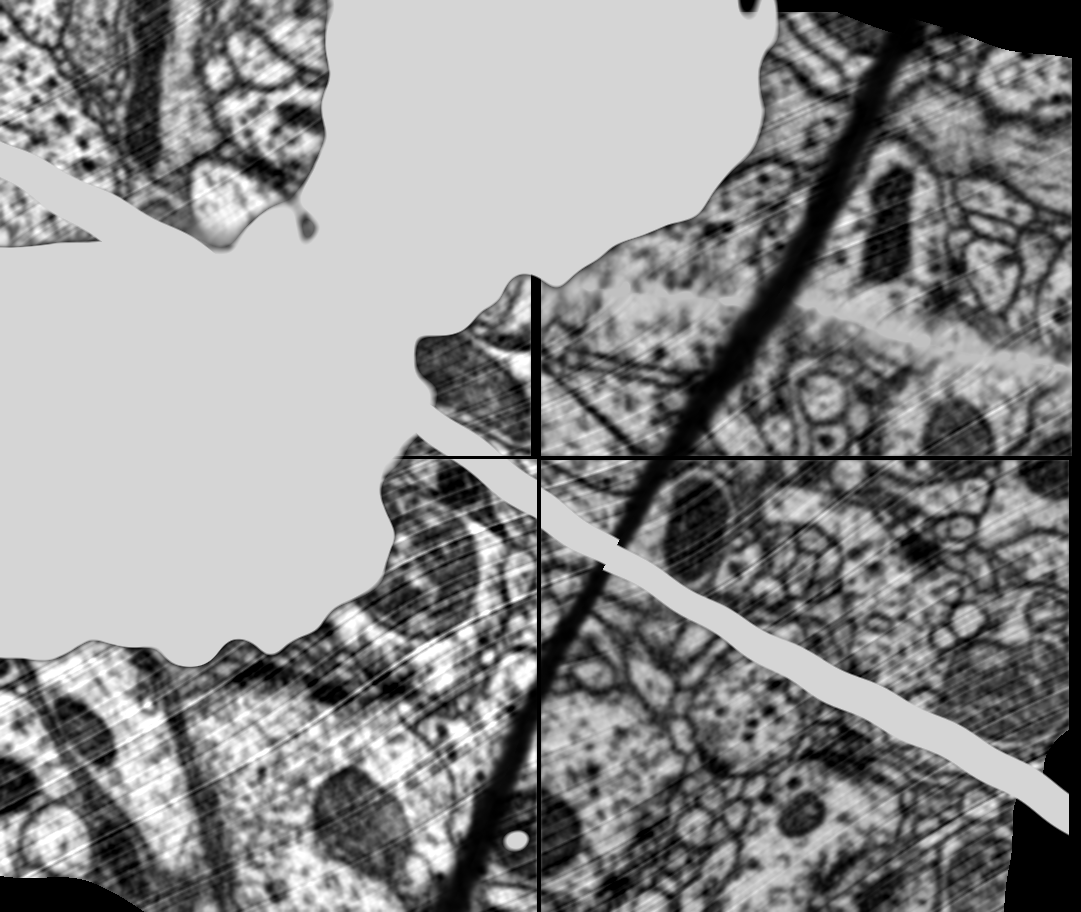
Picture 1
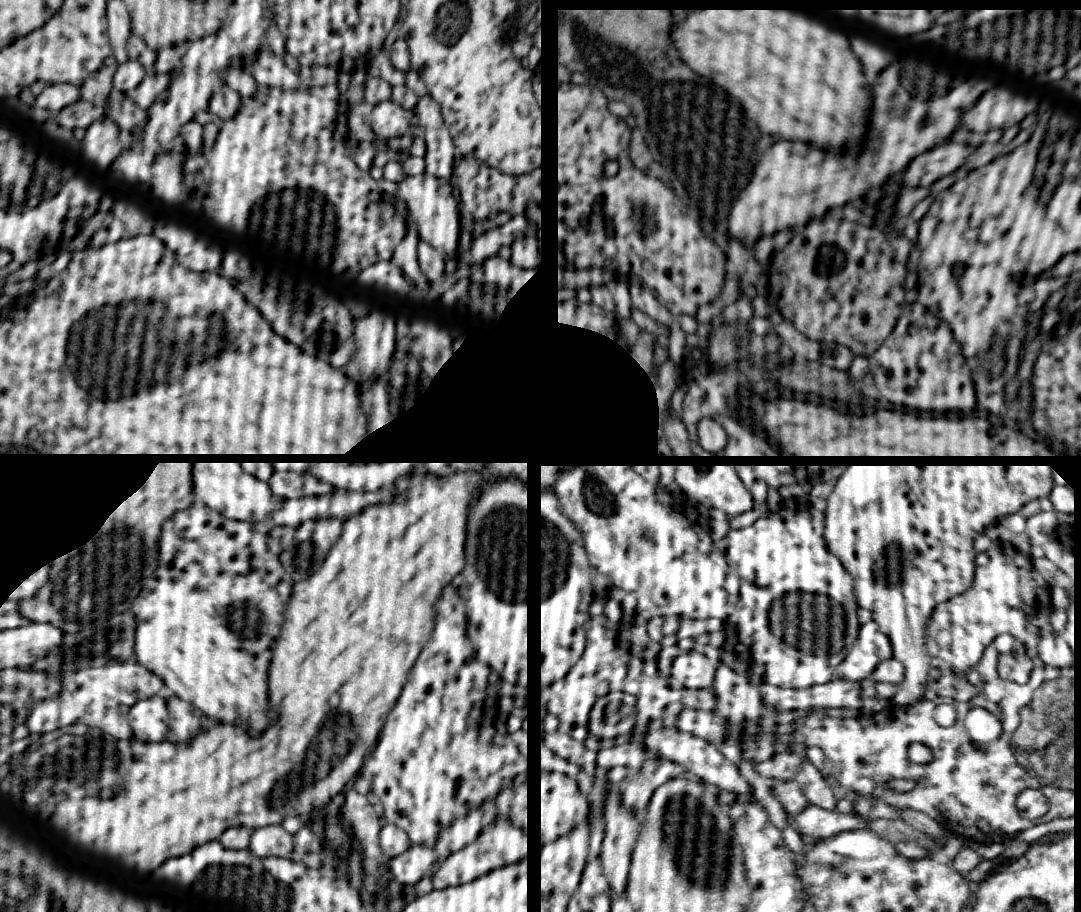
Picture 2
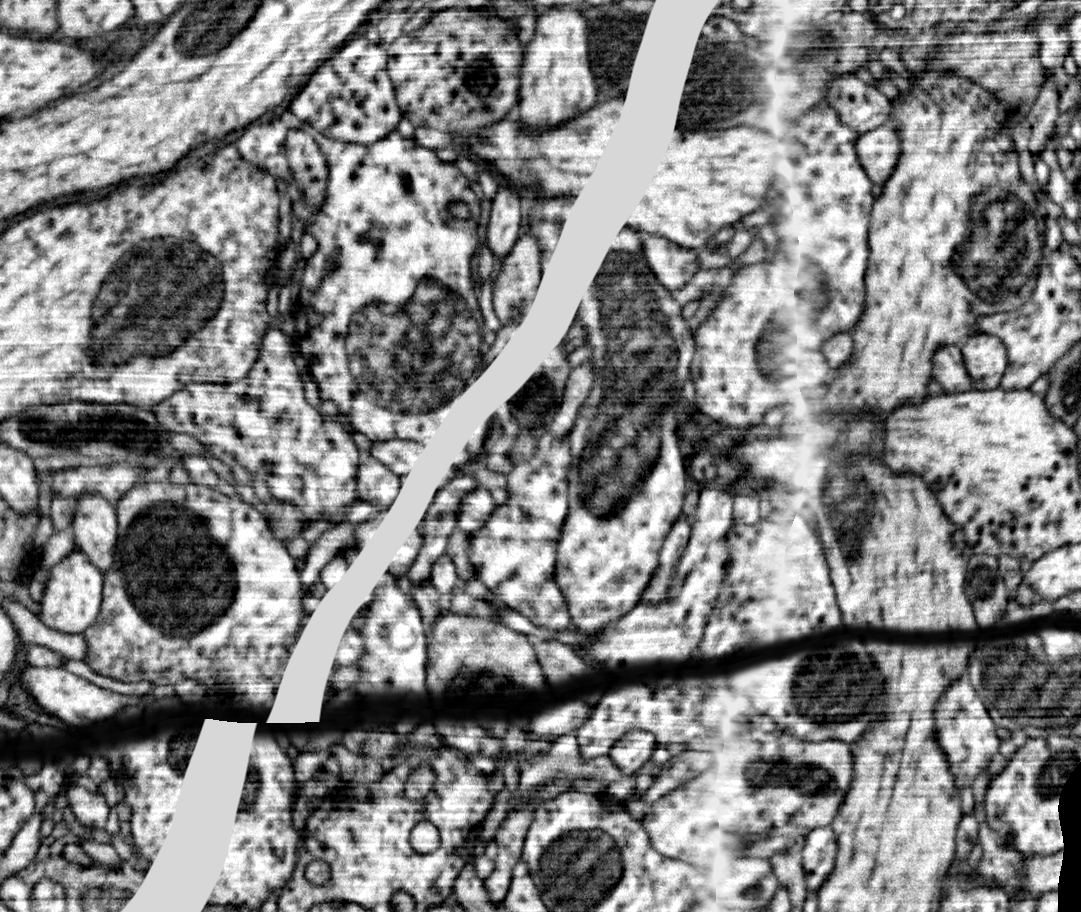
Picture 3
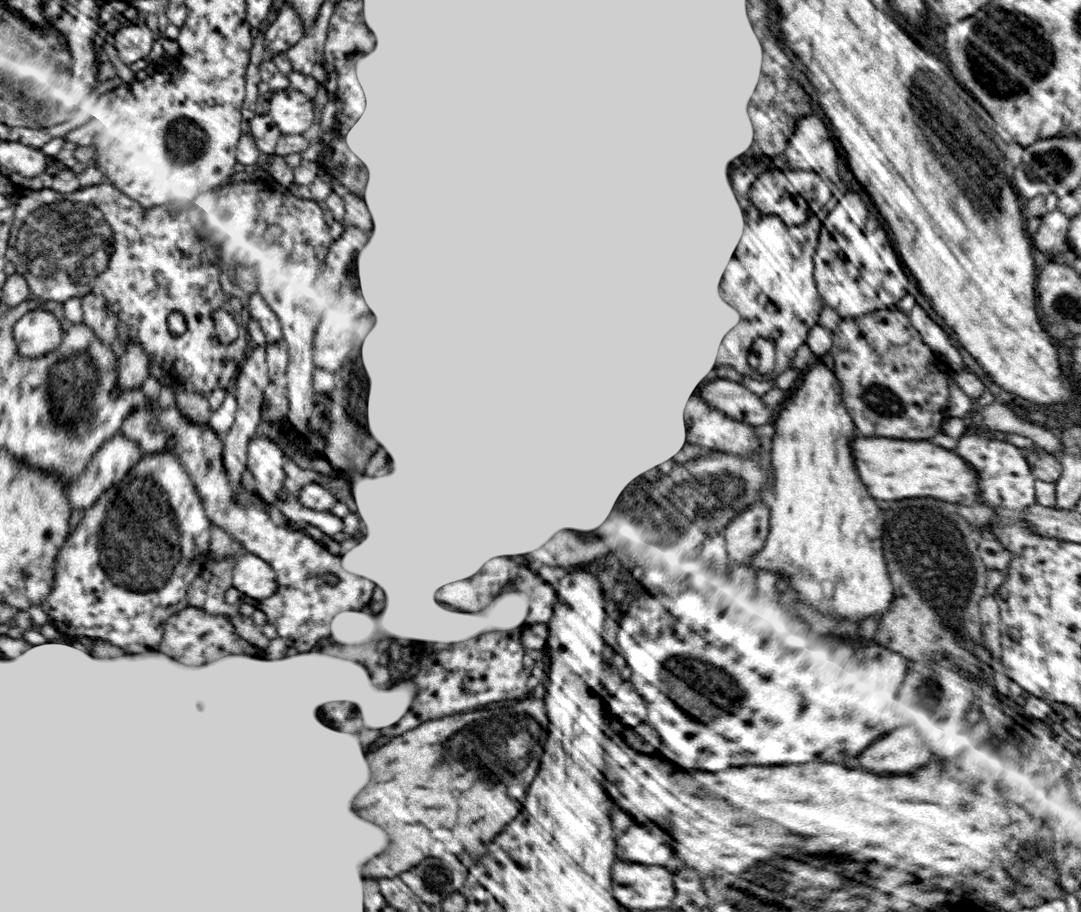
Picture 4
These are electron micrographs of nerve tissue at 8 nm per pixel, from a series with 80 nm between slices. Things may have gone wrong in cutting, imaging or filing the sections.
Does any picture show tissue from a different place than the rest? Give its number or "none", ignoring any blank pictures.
none

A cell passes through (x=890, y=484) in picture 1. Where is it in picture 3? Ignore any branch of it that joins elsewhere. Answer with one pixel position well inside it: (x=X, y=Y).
(x=523, y=901)

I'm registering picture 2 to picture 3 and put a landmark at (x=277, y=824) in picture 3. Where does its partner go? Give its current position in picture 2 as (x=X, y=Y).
(x=1032, y=864)

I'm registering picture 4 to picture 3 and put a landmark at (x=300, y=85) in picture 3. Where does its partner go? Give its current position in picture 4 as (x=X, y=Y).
(x=875, y=208)

